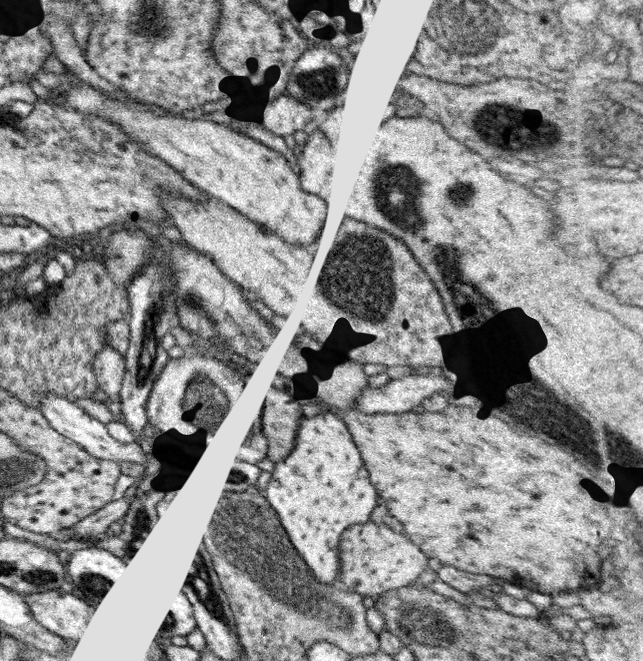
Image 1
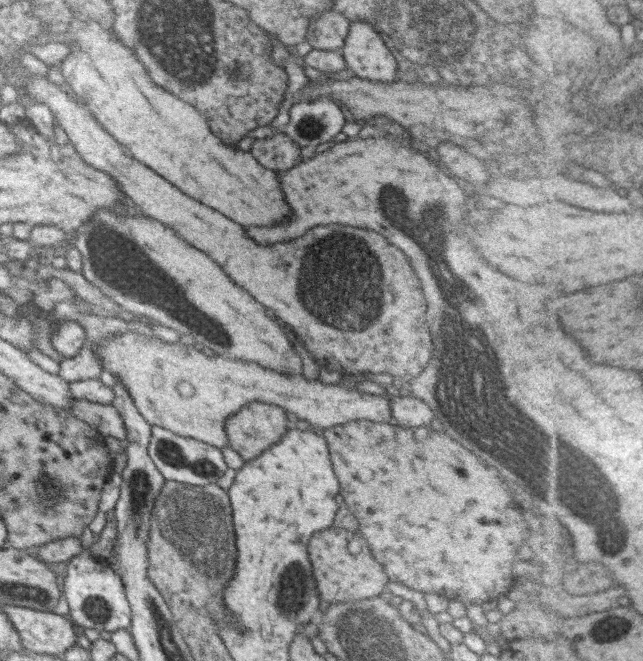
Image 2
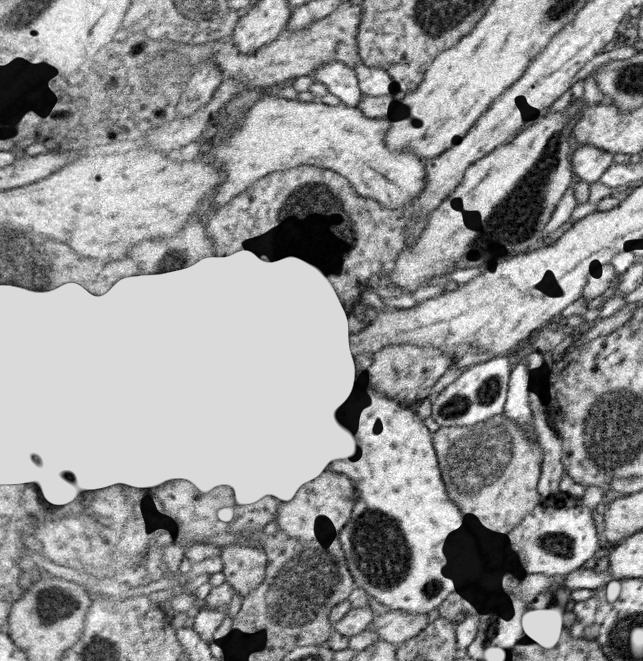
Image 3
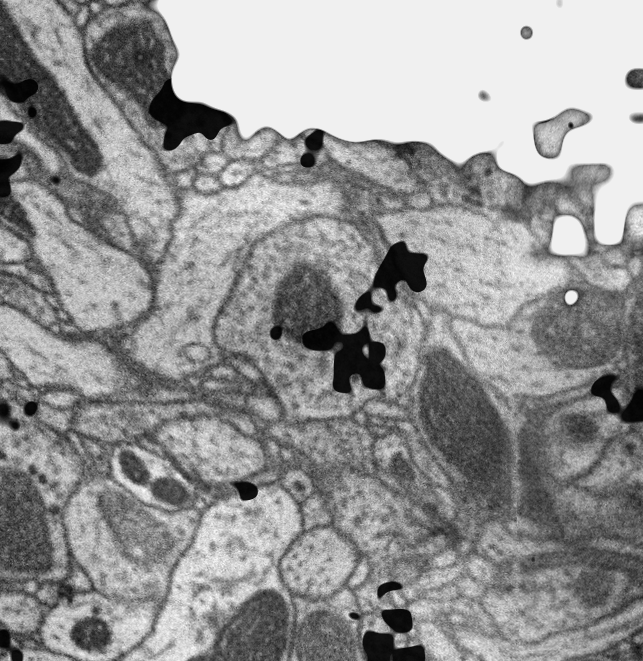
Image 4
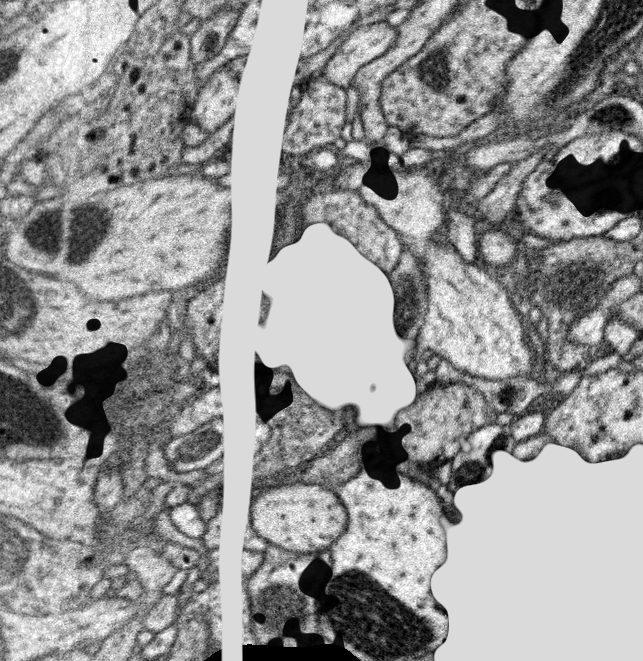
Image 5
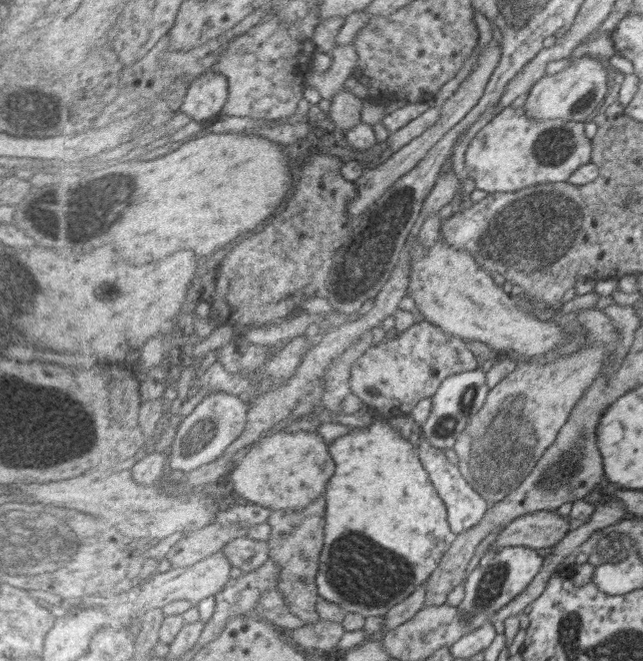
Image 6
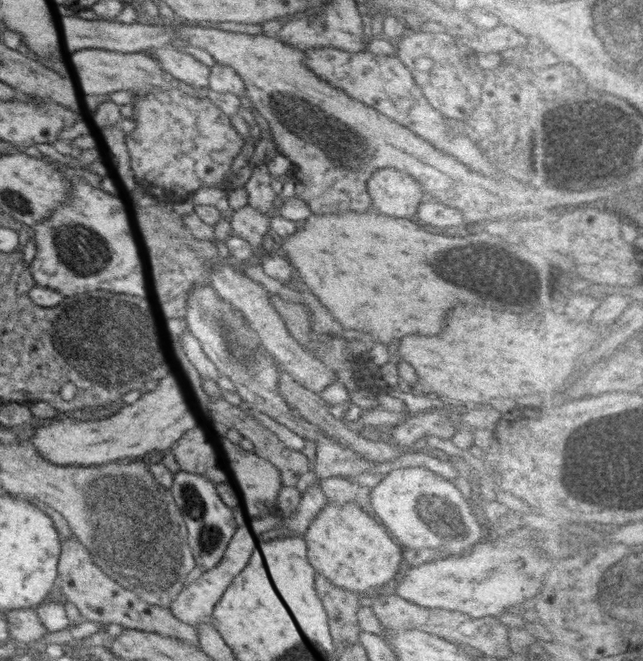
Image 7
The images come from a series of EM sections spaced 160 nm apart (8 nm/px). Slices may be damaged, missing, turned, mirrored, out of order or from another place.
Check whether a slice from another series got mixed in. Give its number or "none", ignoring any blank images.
none

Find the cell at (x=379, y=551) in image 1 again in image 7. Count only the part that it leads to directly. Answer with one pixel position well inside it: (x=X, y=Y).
(x=351, y=552)

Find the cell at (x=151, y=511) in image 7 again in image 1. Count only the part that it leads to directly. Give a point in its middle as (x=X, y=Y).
(x=282, y=615)

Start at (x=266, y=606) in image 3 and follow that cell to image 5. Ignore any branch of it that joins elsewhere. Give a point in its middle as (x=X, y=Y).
(x=282, y=592)

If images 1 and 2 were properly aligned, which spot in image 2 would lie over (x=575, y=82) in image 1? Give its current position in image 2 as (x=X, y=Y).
(x=552, y=88)

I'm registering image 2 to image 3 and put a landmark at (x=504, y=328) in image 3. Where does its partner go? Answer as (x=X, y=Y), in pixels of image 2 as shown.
(x=152, y=388)

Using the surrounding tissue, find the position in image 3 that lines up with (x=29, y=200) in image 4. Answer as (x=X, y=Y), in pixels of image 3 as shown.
(x=561, y=105)

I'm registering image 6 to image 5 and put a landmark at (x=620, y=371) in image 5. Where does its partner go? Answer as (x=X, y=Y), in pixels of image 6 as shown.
(x=592, y=312)

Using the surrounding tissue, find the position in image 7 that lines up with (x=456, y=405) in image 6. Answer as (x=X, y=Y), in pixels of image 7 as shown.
(x=203, y=502)

